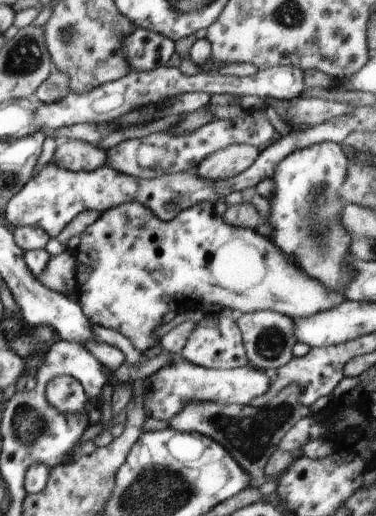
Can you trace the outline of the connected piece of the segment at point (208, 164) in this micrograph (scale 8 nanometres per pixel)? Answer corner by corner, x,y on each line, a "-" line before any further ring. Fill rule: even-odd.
231,144
207,156
196,167
197,177
209,181
234,178
249,169
260,153
250,145

